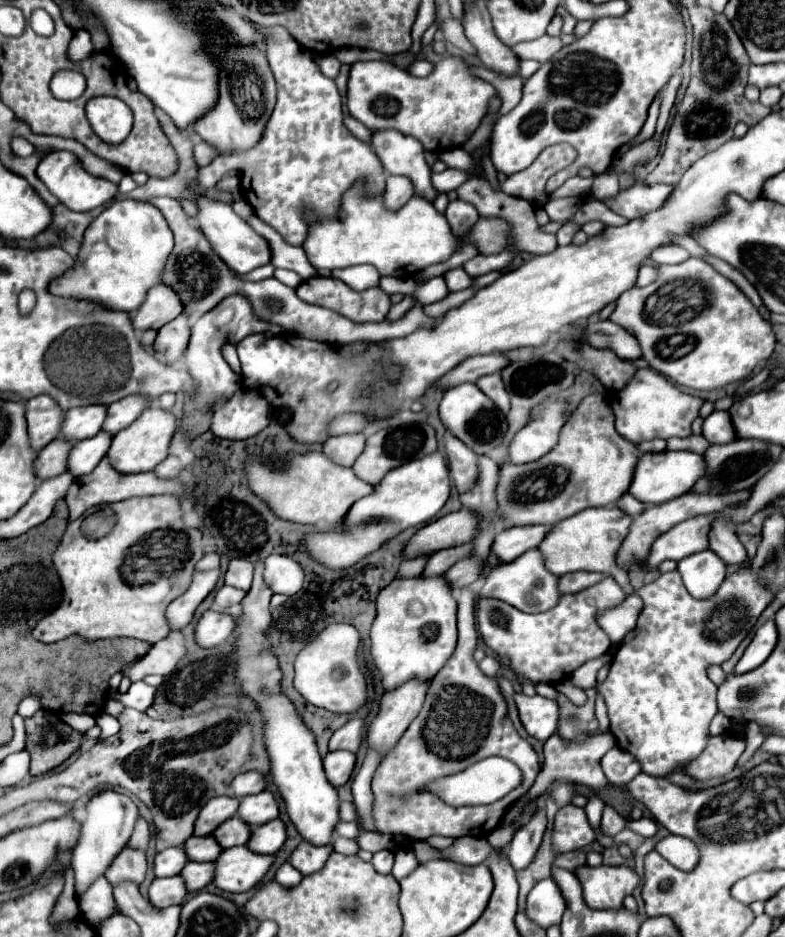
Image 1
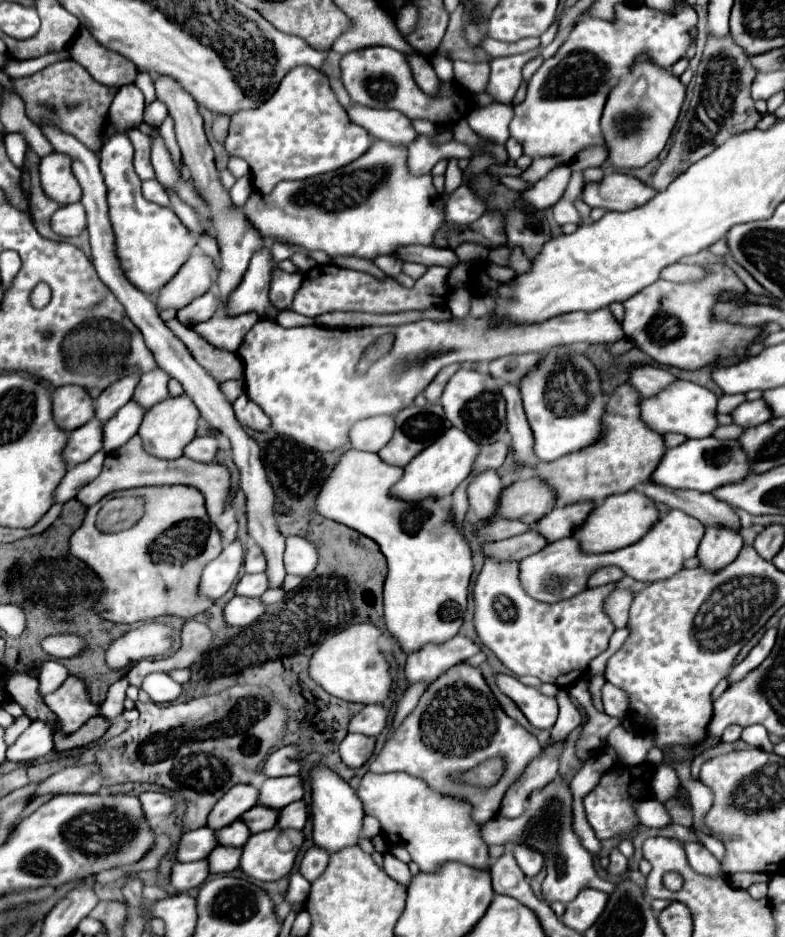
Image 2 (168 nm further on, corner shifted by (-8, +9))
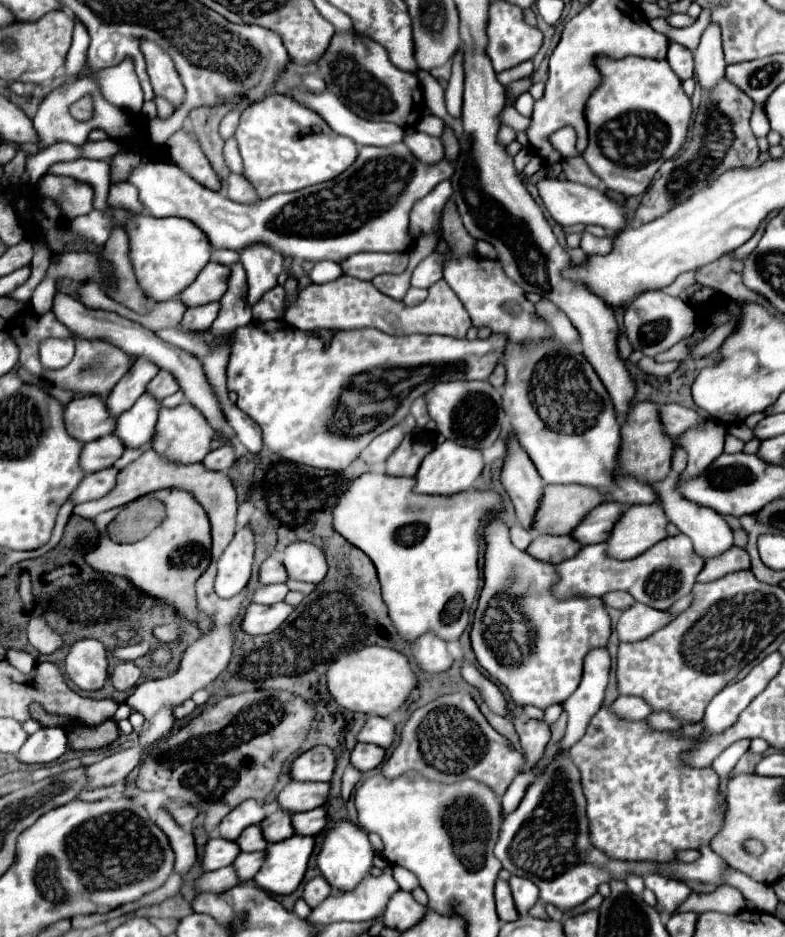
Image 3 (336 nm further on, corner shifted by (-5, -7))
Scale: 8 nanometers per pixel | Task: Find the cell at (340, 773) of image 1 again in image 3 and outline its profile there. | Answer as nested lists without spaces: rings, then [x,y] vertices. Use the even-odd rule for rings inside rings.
[[[356,744],[350,754],[350,764],[360,772],[374,770],[384,760],[386,750],[374,744]]]

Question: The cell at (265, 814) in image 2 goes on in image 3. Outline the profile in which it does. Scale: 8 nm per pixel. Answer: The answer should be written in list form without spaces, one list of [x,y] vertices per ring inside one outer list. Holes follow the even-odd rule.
[[[276,810],[272,816],[266,816],[260,822],[260,828],[264,830],[264,840],[268,840],[268,844],[272,844],[272,842],[290,838],[294,834],[290,818],[292,818],[292,814],[284,812],[284,810]]]

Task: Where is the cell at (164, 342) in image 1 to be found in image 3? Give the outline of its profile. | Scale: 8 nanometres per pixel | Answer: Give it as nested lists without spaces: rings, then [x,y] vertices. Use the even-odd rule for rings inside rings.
[[[218,302],[196,306],[196,308],[188,308],[186,314],[184,314],[184,318],[182,318],[180,328],[184,332],[208,332],[210,326],[212,326],[212,322],[218,316],[218,310],[220,310]]]

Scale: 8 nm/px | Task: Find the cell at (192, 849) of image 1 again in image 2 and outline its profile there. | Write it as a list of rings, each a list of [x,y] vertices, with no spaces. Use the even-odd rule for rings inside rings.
[[[239,818],[239,820],[235,820],[235,824],[219,830],[219,844],[245,846],[245,842],[249,840],[249,836],[251,836],[251,830],[247,828],[245,820]]]

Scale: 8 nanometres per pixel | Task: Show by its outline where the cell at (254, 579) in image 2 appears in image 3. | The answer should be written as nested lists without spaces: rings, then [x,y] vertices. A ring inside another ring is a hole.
[[[270,584],[270,586],[260,586],[254,596],[252,596],[252,602],[256,604],[276,604],[276,602],[282,602],[284,596],[288,592],[288,586],[286,584]]]

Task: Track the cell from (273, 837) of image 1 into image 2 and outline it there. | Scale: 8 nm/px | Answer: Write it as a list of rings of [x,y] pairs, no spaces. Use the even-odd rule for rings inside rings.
[[[299,800],[299,802],[291,802],[289,806],[285,806],[281,810],[281,818],[279,818],[279,824],[277,828],[303,828],[305,822],[309,818],[309,808],[307,808],[307,802],[305,800]]]

